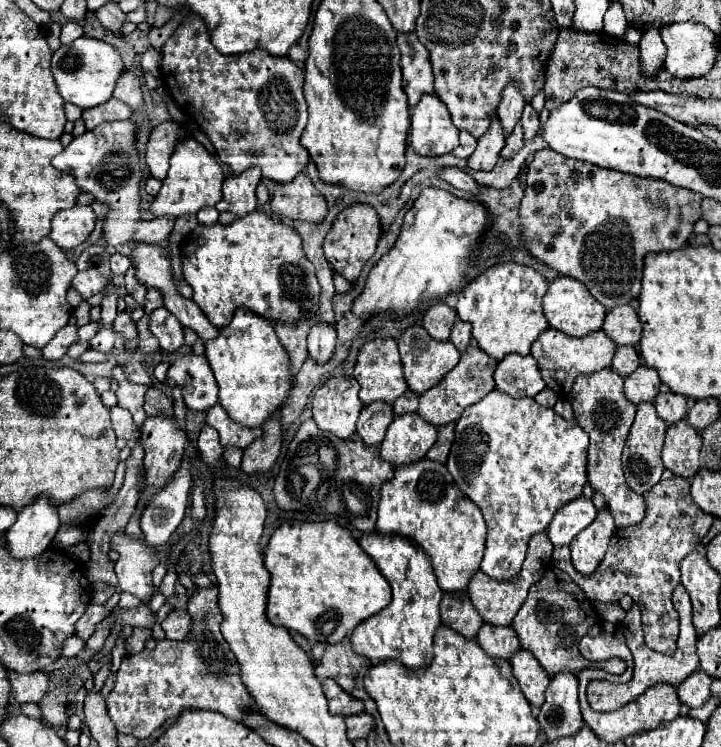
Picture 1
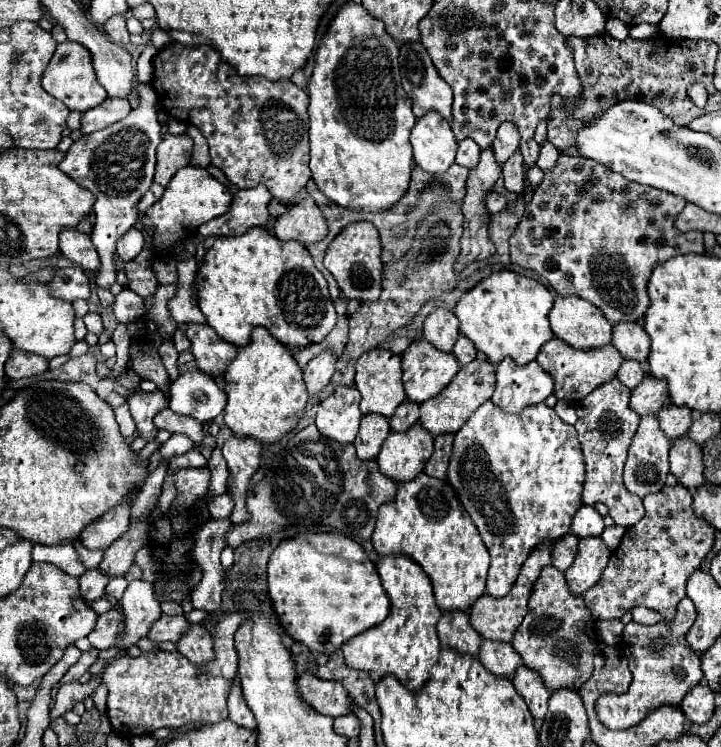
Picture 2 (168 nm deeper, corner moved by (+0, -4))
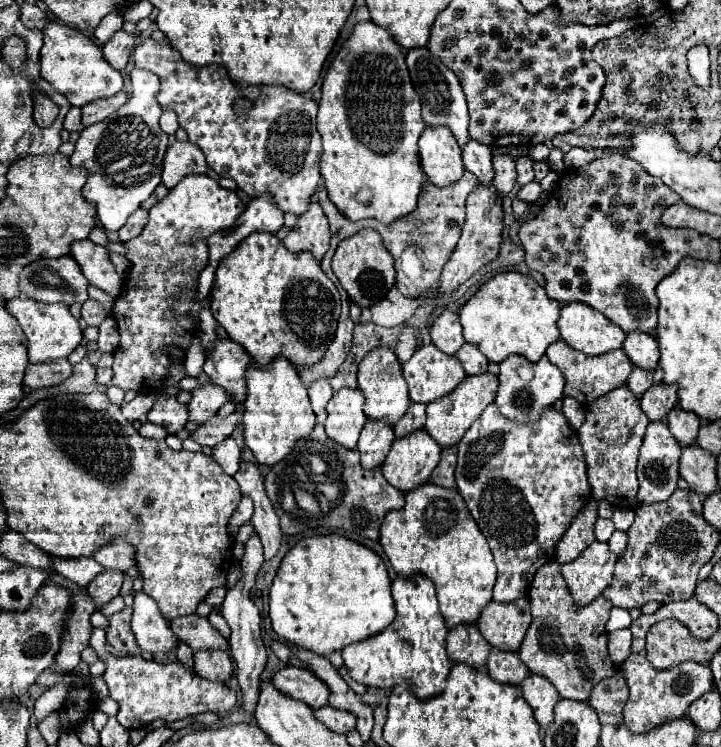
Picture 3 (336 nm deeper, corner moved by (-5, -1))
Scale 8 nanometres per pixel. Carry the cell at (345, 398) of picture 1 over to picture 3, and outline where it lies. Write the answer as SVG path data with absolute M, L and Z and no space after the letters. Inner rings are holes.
M338 390L328 402L328 418L324 422L326 434L336 444L354 450L362 426L368 418L362 412L364 396L360 390Z

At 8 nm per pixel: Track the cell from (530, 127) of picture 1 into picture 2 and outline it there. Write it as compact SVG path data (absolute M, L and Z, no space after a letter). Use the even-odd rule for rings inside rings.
M529 139L529 141L521 141L519 145L521 153L523 153L523 159L525 159L525 165L531 167L535 161L537 161L537 155L539 155L539 143L535 139Z

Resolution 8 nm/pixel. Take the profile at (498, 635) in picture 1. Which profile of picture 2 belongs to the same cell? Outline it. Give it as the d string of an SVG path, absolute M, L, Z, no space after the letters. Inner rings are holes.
M483 639L481 649L479 649L479 661L495 675L503 677L513 677L515 669L523 663L521 655L513 649L511 643L503 641L493 641L493 639Z

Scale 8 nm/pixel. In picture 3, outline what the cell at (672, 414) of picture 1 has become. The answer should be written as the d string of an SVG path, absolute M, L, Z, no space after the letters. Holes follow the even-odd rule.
M674 408L668 414L668 426L672 436L682 444L682 446L692 446L696 436L698 436L698 428L700 428L700 418L692 412L684 412L680 408Z

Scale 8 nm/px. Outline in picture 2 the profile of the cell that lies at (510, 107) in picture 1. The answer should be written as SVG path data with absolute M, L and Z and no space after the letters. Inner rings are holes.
M503 123L497 131L497 137L495 137L495 143L493 143L493 151L495 151L495 157L501 163L505 163L513 151L519 147L521 143L521 135L519 135L519 129L515 127L515 123Z

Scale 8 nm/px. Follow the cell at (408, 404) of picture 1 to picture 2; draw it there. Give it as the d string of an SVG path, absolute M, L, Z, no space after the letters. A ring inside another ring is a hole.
M403 401L397 411L393 413L393 417L389 419L391 429L393 431L407 431L409 427L413 427L419 419L419 403L413 401Z

